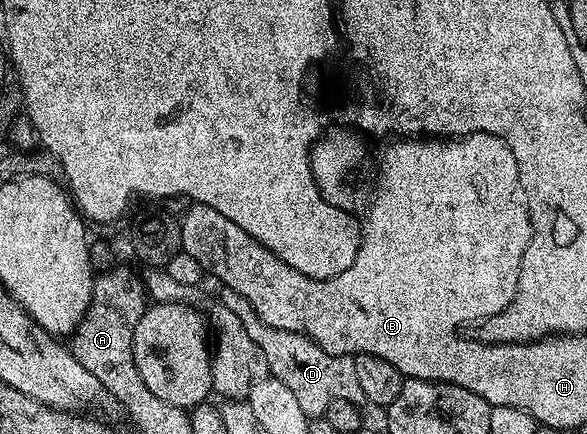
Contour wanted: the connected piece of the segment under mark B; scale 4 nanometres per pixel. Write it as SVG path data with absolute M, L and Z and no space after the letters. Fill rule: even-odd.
M483 132L482 139L468 140L468 143L464 143L464 145L456 139L456 147L452 147L450 151L440 147L440 139L394 139L389 144L390 146L383 151L382 158L378 161L378 182L374 185L374 198L371 199L370 206L366 209L366 221L364 217L361 222L362 245L358 249L352 267L348 267L348 271L344 271L341 277L329 277L327 281L317 281L308 275L300 275L300 271L296 271L296 267L288 267L288 263L284 263L284 259L280 259L272 251L268 251L268 247L264 247L256 239L252 239L252 235L248 235L248 231L240 231L240 227L236 227L236 223L232 223L232 219L224 219L224 215L220 215L220 211L212 211L212 207L207 205L191 204L190 210L184 215L181 214L182 251L198 259L210 277L211 275L219 277L225 288L244 295L244 299L248 299L248 303L252 303L256 315L260 315L260 319L268 327L302 333L305 337L312 338L321 349L337 357L349 357L359 353L376 355L380 359L392 363L392 367L396 367L396 371L400 371L403 378L406 379L415 377L421 381L443 381L449 385L462 385L462 372L466 361L470 361L470 357L479 355L496 355L496 344L481 345L478 341L458 341L457 335L454 334L458 329L456 321L463 318L470 321L475 317L476 312L484 311L498 315L506 310L506 306L510 305L515 291L518 289L524 251L530 246L532 236L530 212L526 206L526 198L522 194L516 159L501 139ZM468 173L476 173L476 177L480 177L480 173L486 173L488 177L484 183L480 183L480 179L476 179L476 185L472 187L472 185L468 185L468 179L462 179Z

